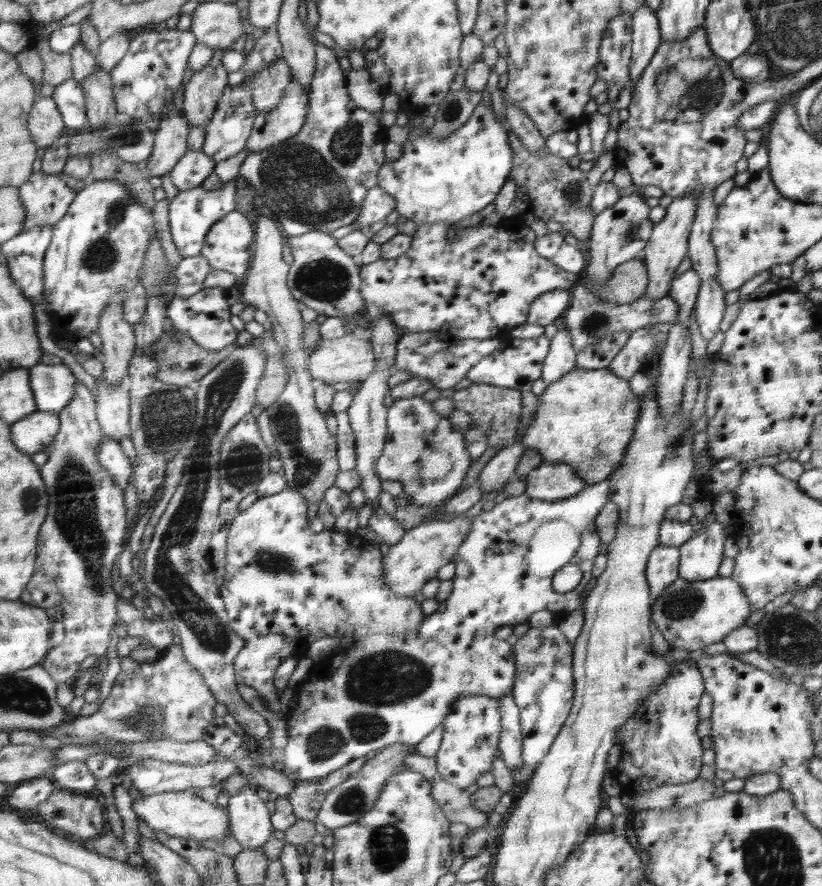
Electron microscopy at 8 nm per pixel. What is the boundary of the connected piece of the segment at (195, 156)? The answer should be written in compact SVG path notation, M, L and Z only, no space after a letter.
M190 150L171 172L171 179L180 192L202 187L216 170L216 160L204 150Z

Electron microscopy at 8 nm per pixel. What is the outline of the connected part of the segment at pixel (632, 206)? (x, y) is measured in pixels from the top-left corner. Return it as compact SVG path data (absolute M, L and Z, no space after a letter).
M639 193L620 196L616 204L594 217L585 269L586 280L594 282L597 289L605 289L606 280L610 279L616 266L639 256L650 240L654 227L651 222L651 208L645 203L645 198Z

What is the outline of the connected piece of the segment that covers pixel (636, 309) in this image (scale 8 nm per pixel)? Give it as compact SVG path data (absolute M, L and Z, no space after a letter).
M576 283L571 289L571 308L568 309L566 318L562 321L568 327L570 346L576 354L578 354L578 351L582 351L584 347L596 345L598 339L604 339L604 335L608 335L608 333L616 333L616 331L622 330L634 332L660 322L672 322L673 325L678 320L680 305L670 296L660 298L660 300L648 300L648 298L642 297L628 304L618 304L598 300L584 284Z

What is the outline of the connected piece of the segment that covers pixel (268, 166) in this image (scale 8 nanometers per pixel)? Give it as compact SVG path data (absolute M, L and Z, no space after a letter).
M316 43L315 49L315 76L312 76L310 81L311 92L309 94L310 110L307 114L307 120L304 121L304 126L300 129L300 132L296 133L296 136L288 138L286 141L278 145L272 145L271 148L264 149L258 152L249 152L245 158L243 164L239 168L239 175L237 179L242 180L244 186L250 186L254 188L256 193L256 200L262 208L270 208L271 214L274 214L280 221L282 230L284 230L286 236L294 237L306 234L311 230L321 230L325 233L332 233L336 228L342 228L342 226L348 226L352 224L356 218L359 218L360 210L363 210L365 199L367 198L368 190L378 186L378 176L380 166L384 162L384 152L382 152L382 144L386 142L386 132L380 130L380 124L378 124L378 117L370 112L366 112L364 107L360 107L352 98L348 98L348 92L346 92L346 78L340 68L339 58L336 56L333 49L327 48L322 43Z

